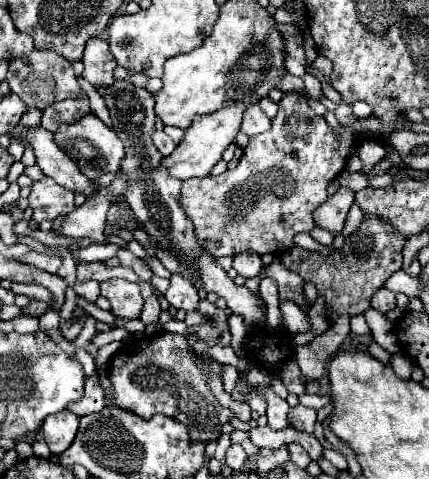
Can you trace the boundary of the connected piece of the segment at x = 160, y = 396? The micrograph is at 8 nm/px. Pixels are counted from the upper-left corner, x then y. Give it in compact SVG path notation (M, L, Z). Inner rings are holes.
M156 333L140 341L124 343L112 357L108 373L114 385L114 403L120 409L128 409L144 419L154 415L168 415L178 423L186 425L192 443L208 443L218 437L224 423L232 421L236 415L218 403L208 387L212 375L222 375L224 365L210 359L202 361L192 357L188 351L188 341L176 333ZM188 401L200 401L196 409L188 409Z

